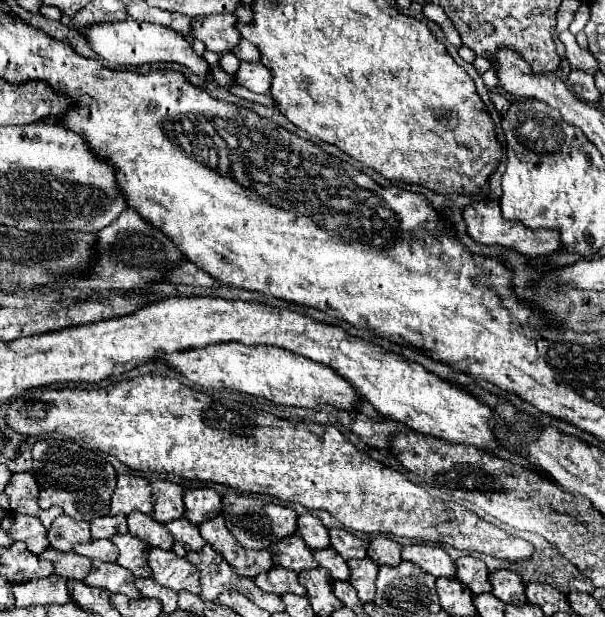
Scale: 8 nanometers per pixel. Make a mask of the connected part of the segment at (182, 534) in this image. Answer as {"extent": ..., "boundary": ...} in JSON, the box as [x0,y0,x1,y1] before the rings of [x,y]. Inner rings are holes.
{"extent":[165,518,205,556],"boundary":[[[187,518],[173,520],[173,522],[165,524],[165,526],[175,538],[175,544],[171,548],[175,554],[185,556],[189,550],[199,550],[201,546],[205,546],[205,540],[201,538],[199,528],[195,524],[191,524]]]}

